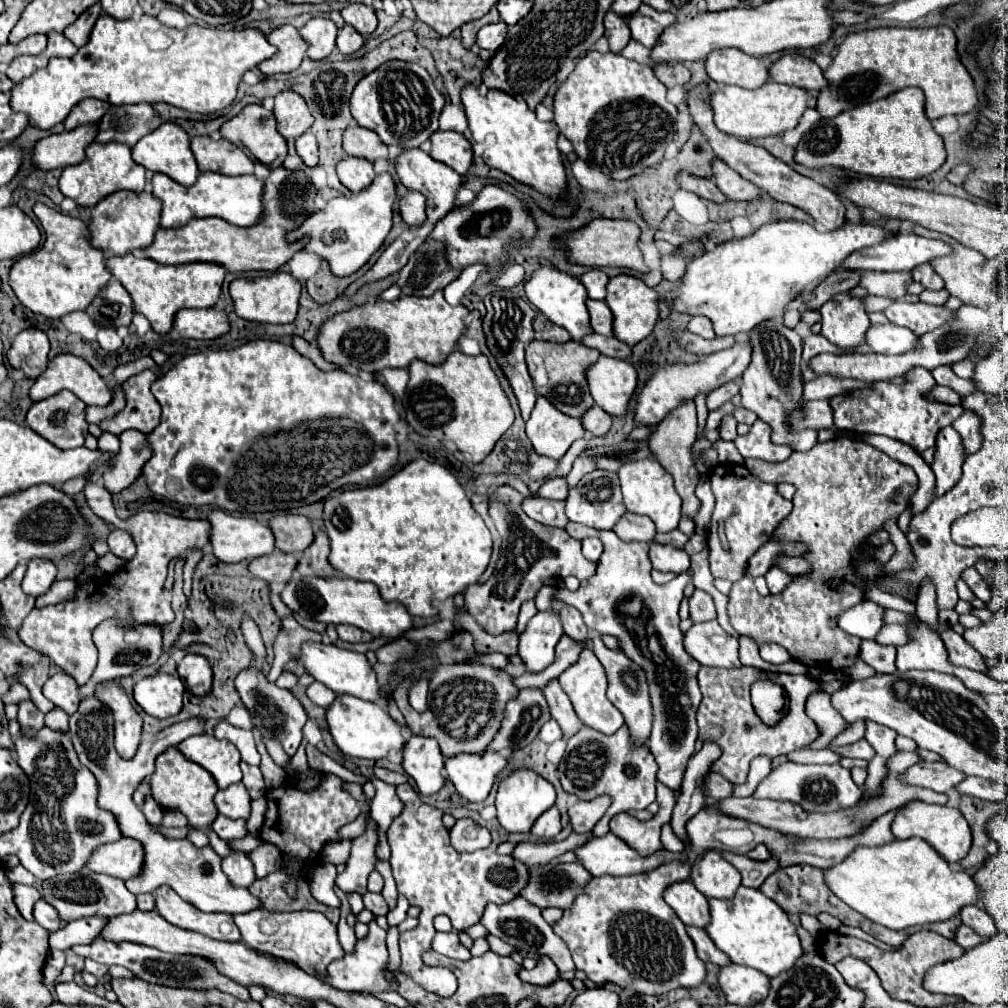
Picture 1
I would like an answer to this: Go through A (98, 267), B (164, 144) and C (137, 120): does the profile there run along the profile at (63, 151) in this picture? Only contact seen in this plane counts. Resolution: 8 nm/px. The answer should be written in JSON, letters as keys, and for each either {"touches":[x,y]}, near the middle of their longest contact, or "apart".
{"A":"apart","B":"apart","C":{"touches":[97,131]}}

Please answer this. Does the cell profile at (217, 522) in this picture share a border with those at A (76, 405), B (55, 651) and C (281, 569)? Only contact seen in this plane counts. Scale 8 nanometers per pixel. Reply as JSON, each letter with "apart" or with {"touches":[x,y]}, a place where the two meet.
{"A":"apart","B":{"touches":[209,531]},"C":{"touches":[262,555]}}

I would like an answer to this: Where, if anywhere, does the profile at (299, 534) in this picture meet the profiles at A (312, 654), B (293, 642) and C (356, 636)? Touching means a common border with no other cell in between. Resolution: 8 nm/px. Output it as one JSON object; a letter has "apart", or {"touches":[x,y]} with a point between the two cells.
{"A":"apart","B":"apart","C":"apart"}

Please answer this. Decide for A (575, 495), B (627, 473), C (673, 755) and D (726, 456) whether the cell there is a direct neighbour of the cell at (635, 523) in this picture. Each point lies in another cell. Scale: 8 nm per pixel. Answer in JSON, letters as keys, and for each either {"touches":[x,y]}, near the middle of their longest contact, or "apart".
{"A":{"touches":[618,520]},"B":{"touches":[645,516]},"C":{"touches":[628,541]},"D":"apart"}

